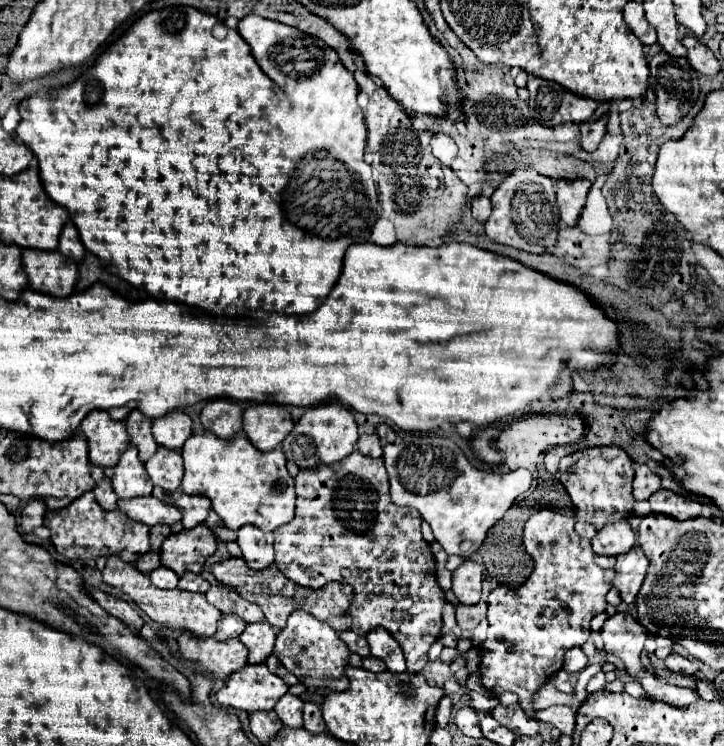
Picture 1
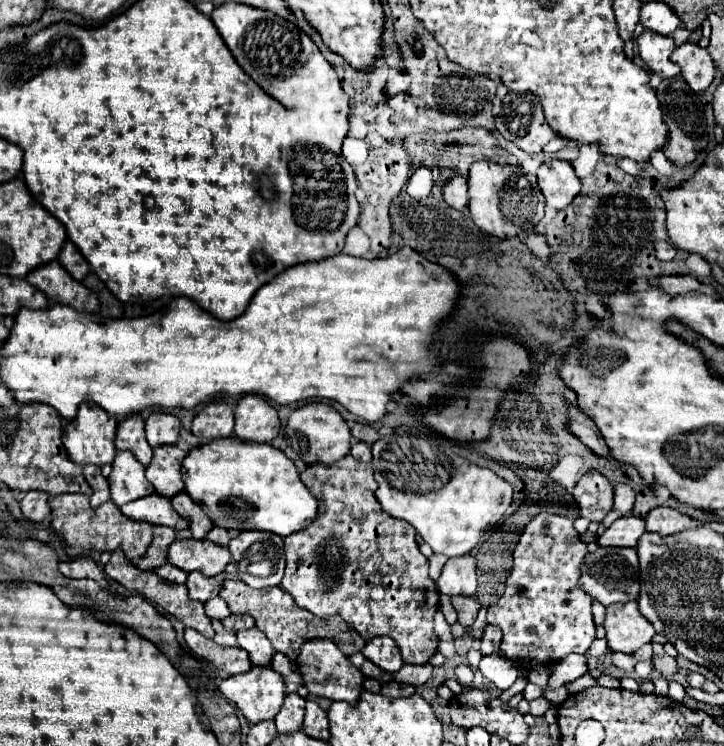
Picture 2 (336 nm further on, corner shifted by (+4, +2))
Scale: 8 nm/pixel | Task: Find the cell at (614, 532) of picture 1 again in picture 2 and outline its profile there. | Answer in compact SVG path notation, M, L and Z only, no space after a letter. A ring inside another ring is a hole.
M623 516L615 520L597 540L599 546L637 546L639 536L645 532L645 520L639 516Z

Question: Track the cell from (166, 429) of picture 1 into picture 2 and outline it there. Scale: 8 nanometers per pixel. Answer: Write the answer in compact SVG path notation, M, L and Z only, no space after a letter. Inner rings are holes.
M153 412L145 422L145 434L151 448L161 444L175 444L179 438L181 422L177 416L167 412Z

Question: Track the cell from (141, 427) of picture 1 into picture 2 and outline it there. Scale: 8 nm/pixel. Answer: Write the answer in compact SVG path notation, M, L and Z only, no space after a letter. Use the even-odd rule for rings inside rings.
M129 414L119 422L117 436L115 436L115 446L117 446L117 450L133 452L139 458L139 462L145 464L145 466L151 462L153 450L145 440L143 418L139 414Z

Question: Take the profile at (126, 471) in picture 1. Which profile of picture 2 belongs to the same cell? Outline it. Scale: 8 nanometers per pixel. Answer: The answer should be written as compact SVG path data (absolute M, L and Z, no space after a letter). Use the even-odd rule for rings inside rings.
M127 450L117 452L117 458L113 460L113 470L109 474L109 486L111 500L117 506L145 498L147 494L155 492L151 482L145 478L145 466L135 458L135 454Z

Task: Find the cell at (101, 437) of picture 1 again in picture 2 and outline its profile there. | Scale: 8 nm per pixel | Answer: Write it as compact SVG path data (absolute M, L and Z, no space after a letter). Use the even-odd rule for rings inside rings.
M83 402L83 406L79 406L77 416L71 422L67 422L67 426L65 426L63 446L69 454L69 458L73 462L77 462L79 466L111 464L117 456L115 430L117 430L117 418L113 418L111 414L107 414L101 406L95 406L93 402Z

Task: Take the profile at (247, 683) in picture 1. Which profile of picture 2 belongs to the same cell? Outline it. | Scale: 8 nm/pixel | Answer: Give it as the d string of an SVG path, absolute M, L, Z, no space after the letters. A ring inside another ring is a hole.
M253 666L243 674L223 680L219 692L231 700L251 724L255 724L275 718L285 698L285 684L269 666Z

